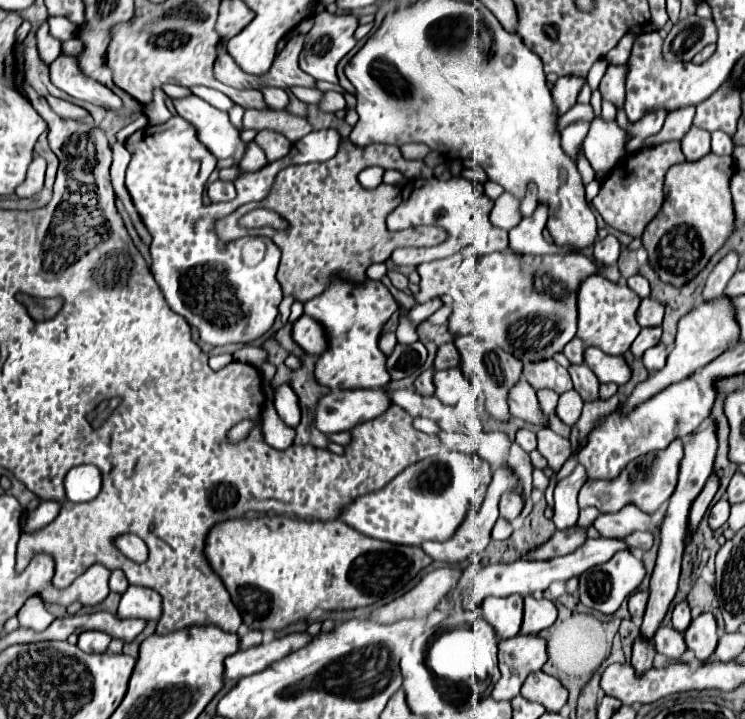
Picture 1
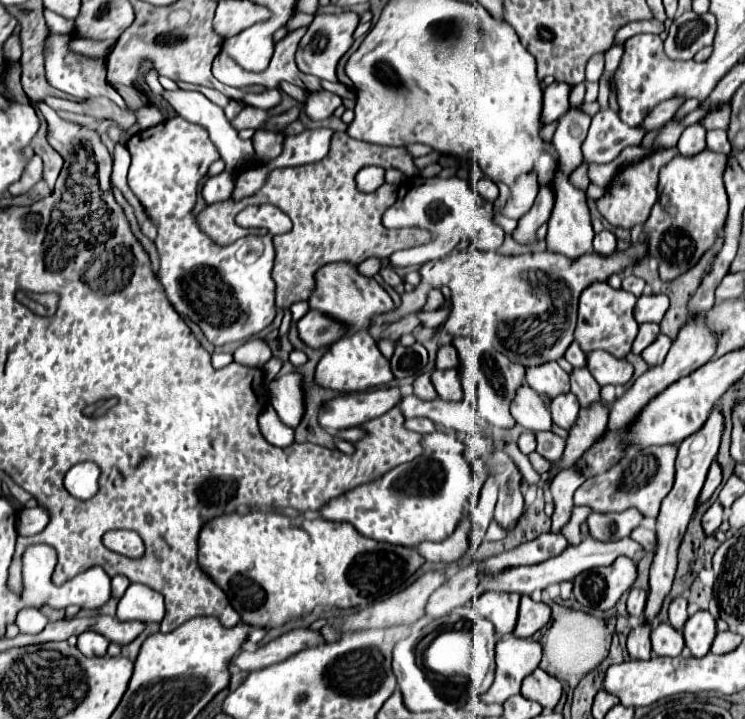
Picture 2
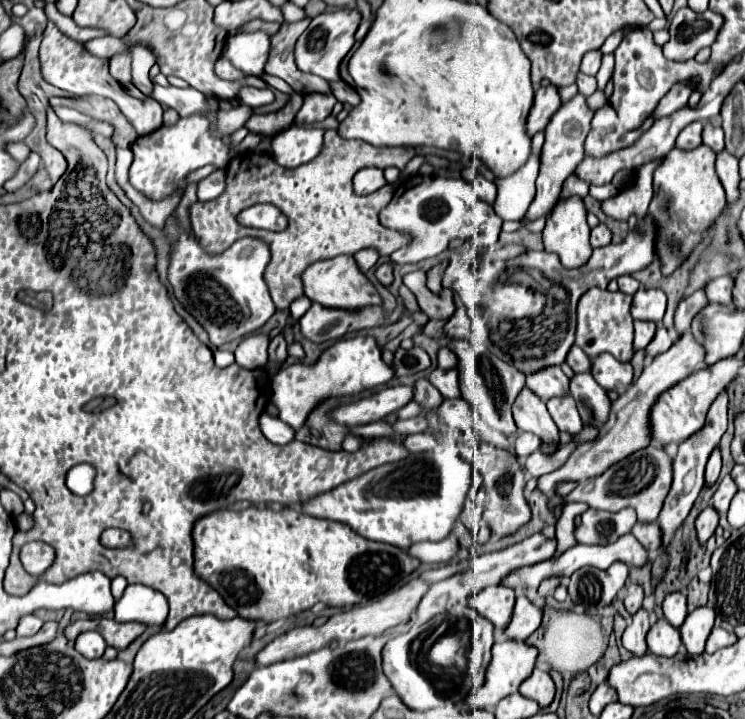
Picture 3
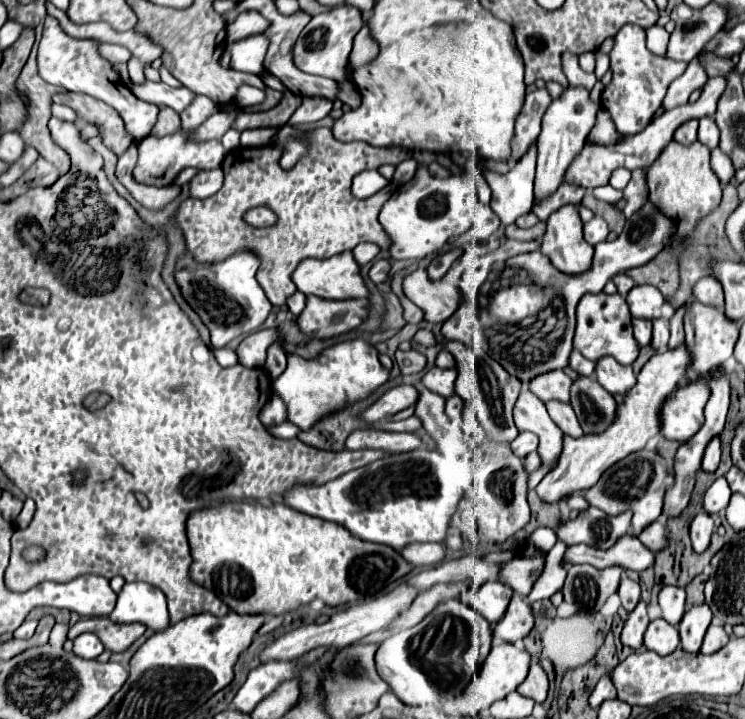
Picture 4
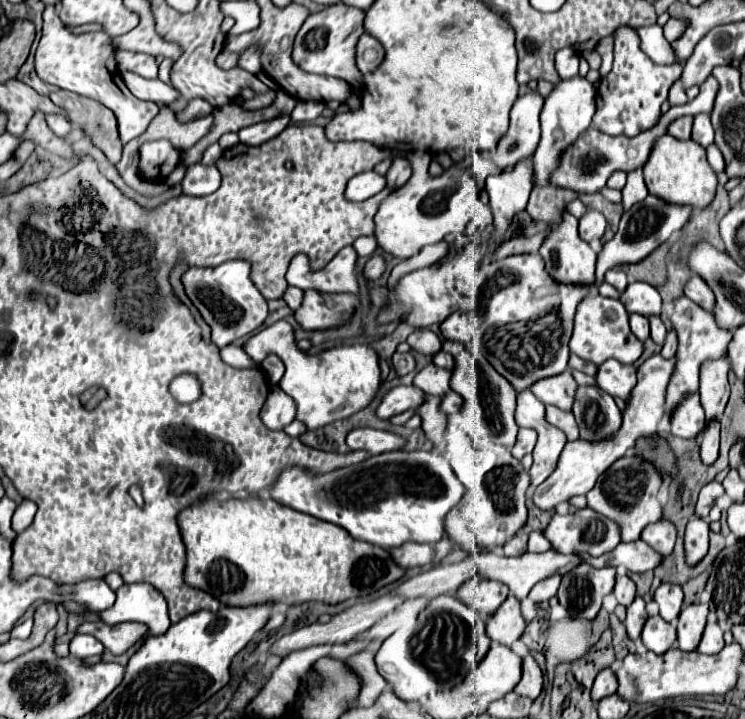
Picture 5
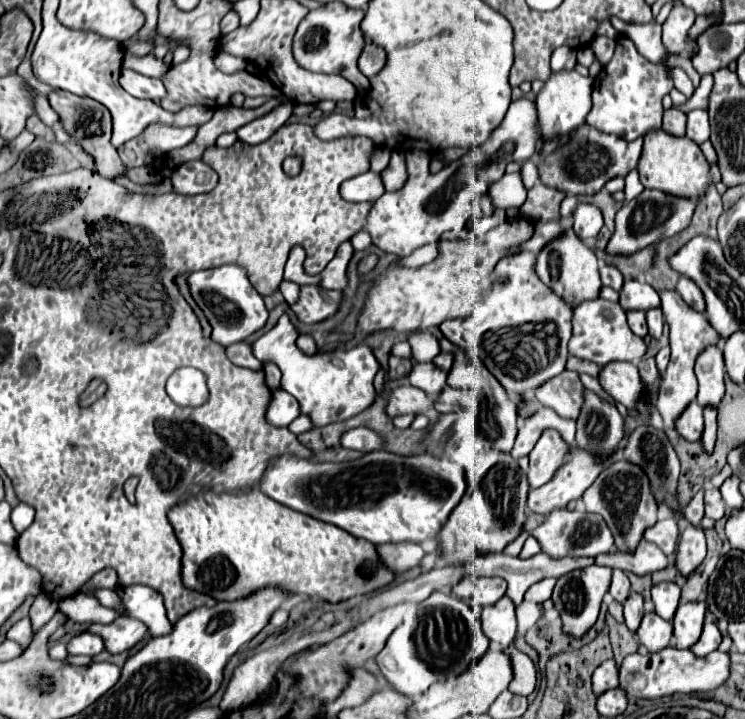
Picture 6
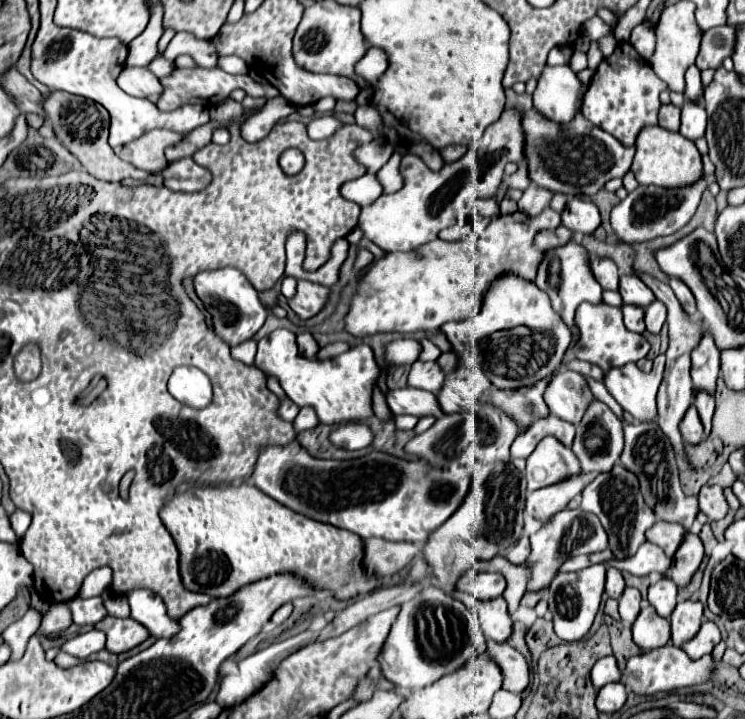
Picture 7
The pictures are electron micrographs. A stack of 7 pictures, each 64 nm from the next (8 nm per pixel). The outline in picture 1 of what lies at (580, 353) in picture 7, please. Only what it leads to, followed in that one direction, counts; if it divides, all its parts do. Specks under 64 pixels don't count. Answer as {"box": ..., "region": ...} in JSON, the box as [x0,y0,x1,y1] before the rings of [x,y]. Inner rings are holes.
{"box":[576,276,640,356],"region":[[[590,276],[582,282],[578,290],[578,332],[576,336],[586,348],[596,346],[606,354],[622,356],[628,352],[630,344],[640,334],[640,324],[636,322],[636,310],[640,306],[640,296],[626,288],[624,282],[610,282],[604,276]]]}

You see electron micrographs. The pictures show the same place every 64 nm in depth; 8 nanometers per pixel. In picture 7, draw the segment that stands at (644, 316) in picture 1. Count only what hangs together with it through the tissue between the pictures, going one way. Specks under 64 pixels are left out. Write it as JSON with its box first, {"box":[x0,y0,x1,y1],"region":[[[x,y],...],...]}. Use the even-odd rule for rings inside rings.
{"box":[620,274,654,308],"region":[[[620,274],[620,294],[624,304],[636,304],[642,308],[646,308],[654,300],[652,290],[640,278],[630,274]]]}

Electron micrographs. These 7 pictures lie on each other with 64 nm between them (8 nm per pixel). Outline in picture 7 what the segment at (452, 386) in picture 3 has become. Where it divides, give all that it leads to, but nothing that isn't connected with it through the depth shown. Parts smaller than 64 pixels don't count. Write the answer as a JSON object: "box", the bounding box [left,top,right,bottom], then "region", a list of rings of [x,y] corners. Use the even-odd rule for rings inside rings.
{"box":[408,360,446,394],"region":[[[418,360],[418,362],[412,364],[410,376],[408,376],[408,386],[438,394],[444,380],[446,380],[446,376],[444,376],[442,368],[438,366],[438,362],[422,362],[422,360]]]}

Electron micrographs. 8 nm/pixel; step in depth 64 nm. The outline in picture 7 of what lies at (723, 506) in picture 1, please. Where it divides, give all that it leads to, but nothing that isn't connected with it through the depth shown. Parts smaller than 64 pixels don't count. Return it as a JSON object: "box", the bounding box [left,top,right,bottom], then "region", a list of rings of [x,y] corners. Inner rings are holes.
{"box":[668,534,704,588],"region":[[[686,534],[684,544],[678,548],[678,552],[672,558],[672,564],[670,564],[670,570],[668,570],[670,580],[678,588],[684,588],[692,580],[692,576],[698,570],[702,558],[704,558],[704,546],[702,546],[700,538]]]}

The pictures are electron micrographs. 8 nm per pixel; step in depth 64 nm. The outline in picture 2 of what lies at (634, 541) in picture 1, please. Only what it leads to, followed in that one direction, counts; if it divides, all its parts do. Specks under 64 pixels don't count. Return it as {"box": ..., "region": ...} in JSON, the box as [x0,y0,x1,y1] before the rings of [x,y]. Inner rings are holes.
{"box":[630,526,656,552],"region":[[[638,526],[638,528],[632,530],[630,538],[634,538],[638,544],[642,544],[646,552],[654,552],[654,548],[656,548],[656,532],[650,530],[650,528]]]}

